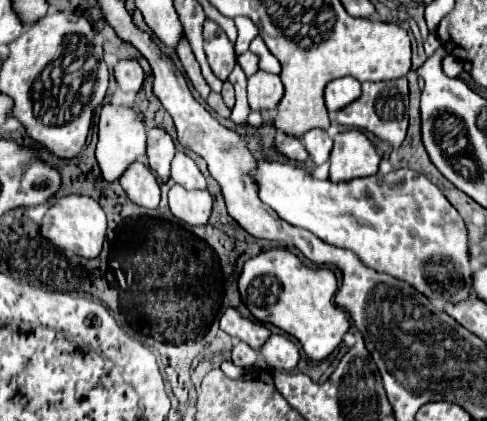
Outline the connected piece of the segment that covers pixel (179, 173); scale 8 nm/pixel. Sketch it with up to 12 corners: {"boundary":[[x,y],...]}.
{"boundary":[[183,152],[171,164],[171,178],[187,190],[207,188],[197,164]]}

